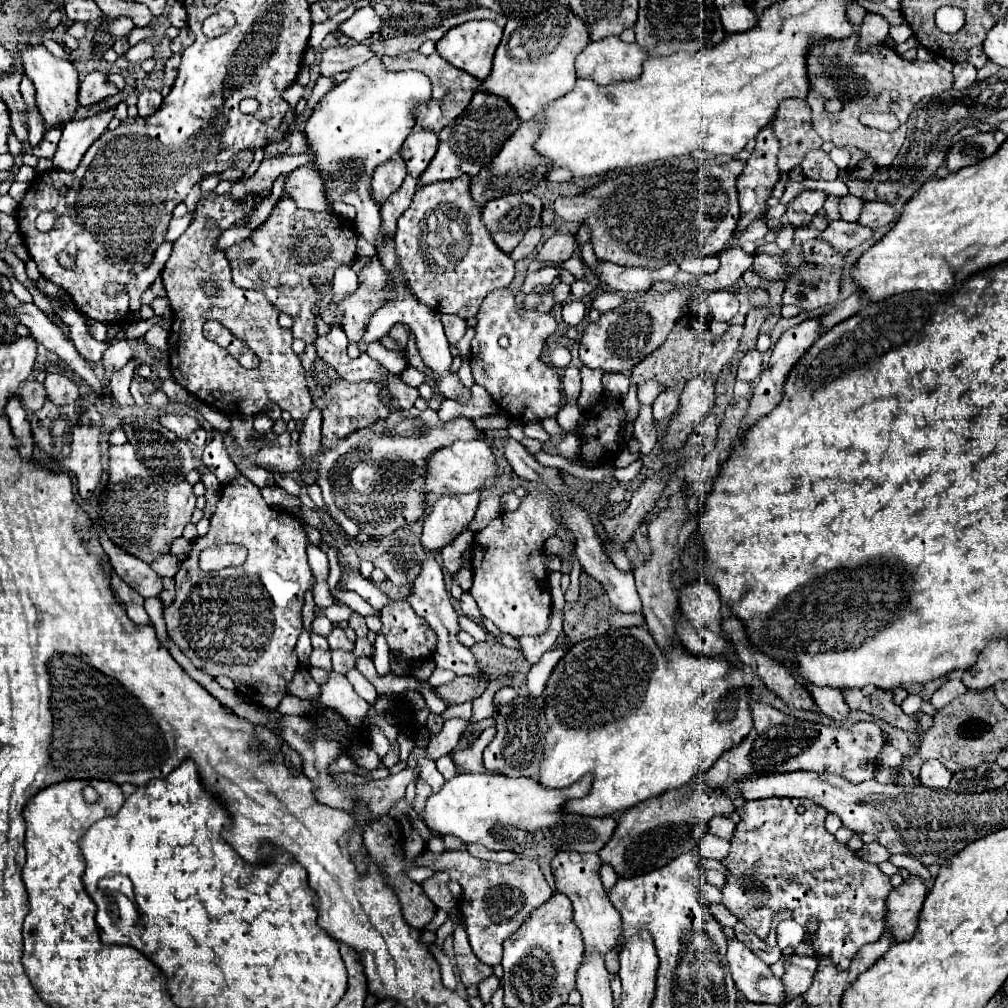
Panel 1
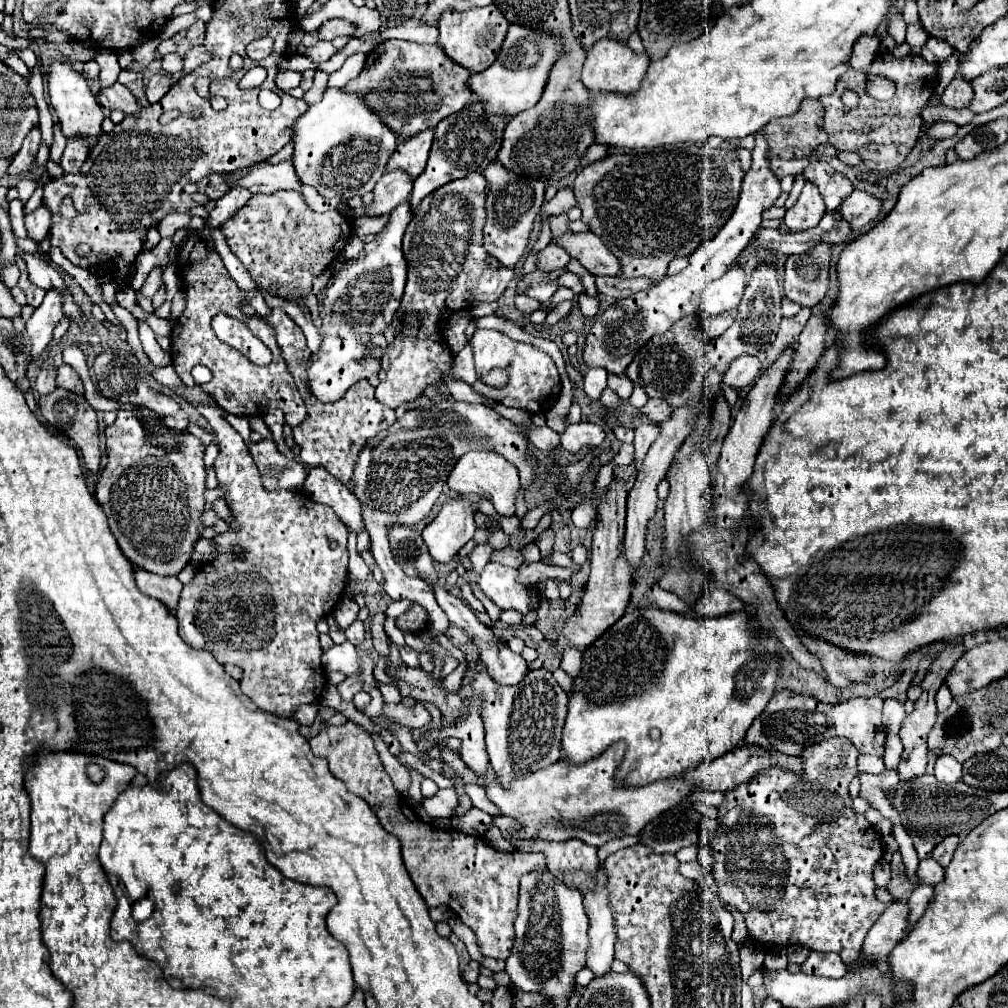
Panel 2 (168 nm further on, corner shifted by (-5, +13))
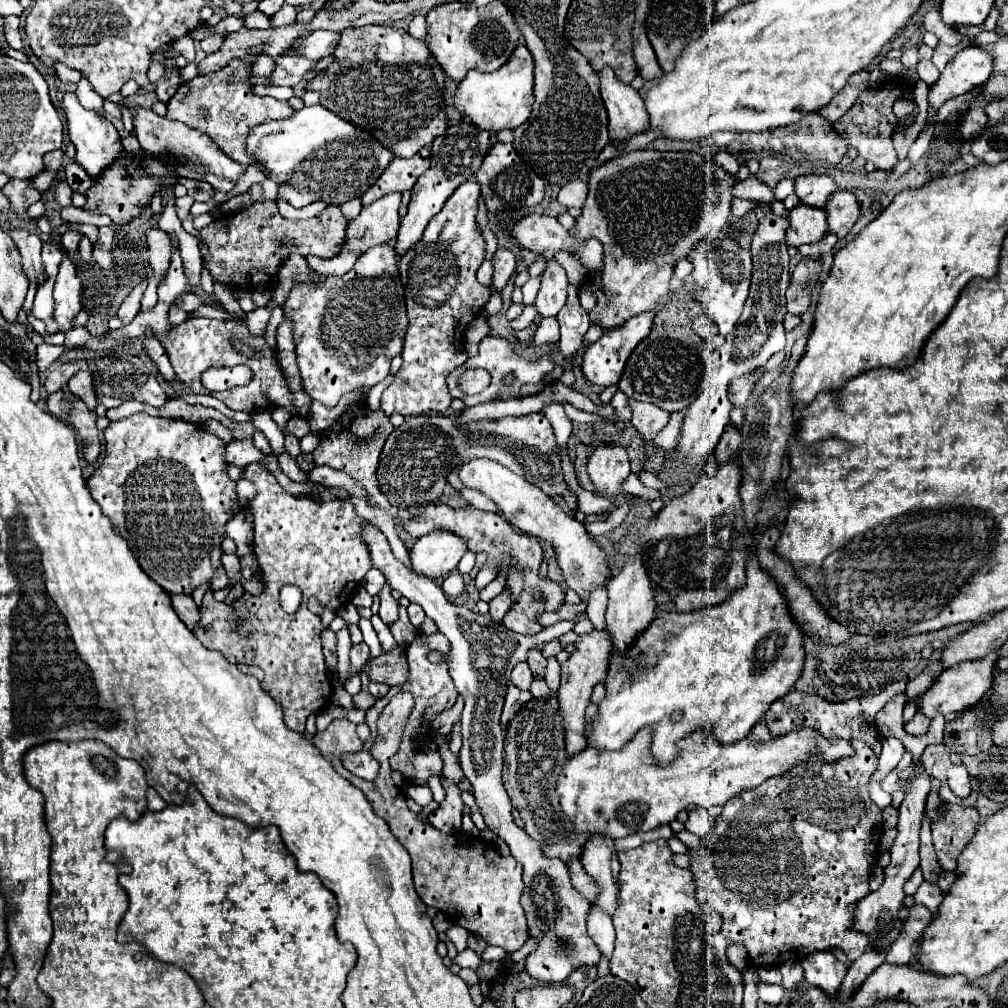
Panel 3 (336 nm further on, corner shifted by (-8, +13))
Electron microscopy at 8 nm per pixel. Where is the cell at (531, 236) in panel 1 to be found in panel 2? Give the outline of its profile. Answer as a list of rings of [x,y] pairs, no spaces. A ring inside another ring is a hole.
[[[565,187],[565,189],[559,189],[557,195],[543,205],[543,213],[545,215],[559,215],[559,213],[567,213],[571,207],[575,207],[577,201],[575,201],[575,193],[573,193],[573,187]]]

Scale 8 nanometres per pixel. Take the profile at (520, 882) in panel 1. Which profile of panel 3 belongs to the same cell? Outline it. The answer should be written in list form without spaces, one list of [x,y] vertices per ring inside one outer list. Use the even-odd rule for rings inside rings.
[[[398,693],[382,711],[378,721],[378,737],[372,747],[372,755],[380,761],[380,773],[374,781],[358,779],[356,775],[348,773],[340,763],[340,757],[345,753],[355,753],[363,749],[364,742],[356,732],[356,724],[348,719],[336,719],[328,725],[324,733],[316,733],[312,743],[320,749],[320,753],[332,763],[336,773],[346,777],[354,787],[358,787],[366,799],[372,803],[378,817],[382,817],[394,837],[406,847],[412,857],[412,871],[414,871],[414,885],[420,899],[428,907],[436,907],[446,913],[452,923],[480,935],[488,945],[498,945],[506,953],[518,951],[528,941],[528,927],[526,915],[520,905],[522,893],[522,865],[516,863],[512,855],[504,857],[494,847],[486,851],[486,843],[478,837],[466,833],[440,833],[428,821],[422,821],[416,813],[406,807],[406,795],[392,783],[390,779],[390,765],[388,759],[398,751],[402,727],[406,717],[410,715],[414,699],[410,693]]]

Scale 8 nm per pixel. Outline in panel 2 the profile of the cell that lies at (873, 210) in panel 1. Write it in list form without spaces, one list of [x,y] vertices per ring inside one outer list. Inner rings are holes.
[[[855,189],[843,199],[839,213],[849,223],[851,229],[861,229],[879,215],[879,209],[881,209],[879,199],[875,199],[873,195],[865,193],[865,191]]]

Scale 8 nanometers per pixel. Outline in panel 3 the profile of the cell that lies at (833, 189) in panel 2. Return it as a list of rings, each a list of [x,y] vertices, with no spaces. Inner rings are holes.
[[[800,175],[796,177],[796,195],[802,203],[812,207],[826,207],[826,199],[834,195],[838,185],[828,175]]]

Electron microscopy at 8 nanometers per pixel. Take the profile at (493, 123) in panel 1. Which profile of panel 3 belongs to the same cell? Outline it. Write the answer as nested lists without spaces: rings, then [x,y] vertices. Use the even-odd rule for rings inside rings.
[[[462,119],[456,125],[450,125],[448,131],[444,131],[442,135],[438,135],[438,139],[434,139],[432,143],[432,165],[430,169],[418,179],[418,183],[412,189],[412,199],[408,203],[408,213],[402,219],[400,231],[398,231],[398,241],[396,241],[396,251],[398,255],[406,253],[416,241],[422,239],[422,231],[426,229],[428,221],[442,209],[442,205],[446,203],[446,199],[452,195],[454,187],[458,187],[460,183],[468,181],[470,177],[474,177],[474,173],[480,169],[484,157],[488,155],[488,151],[492,149],[492,145],[496,143],[496,133],[492,131],[482,131],[478,127],[474,127],[468,119]]]

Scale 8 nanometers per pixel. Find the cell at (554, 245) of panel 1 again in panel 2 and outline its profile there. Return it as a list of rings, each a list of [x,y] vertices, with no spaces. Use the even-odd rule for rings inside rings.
[[[549,243],[539,255],[537,255],[537,269],[541,273],[551,273],[551,271],[557,271],[557,269],[565,269],[567,263],[569,263],[569,255],[567,251],[563,251],[561,247]]]

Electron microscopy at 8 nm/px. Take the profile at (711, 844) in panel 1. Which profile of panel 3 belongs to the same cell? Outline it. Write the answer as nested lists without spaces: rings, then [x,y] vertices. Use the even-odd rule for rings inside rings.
[[[696,807],[694,811],[690,811],[690,817],[686,821],[686,829],[696,833],[696,835],[700,835],[704,839],[714,829],[714,819],[710,817],[710,813],[706,809]]]

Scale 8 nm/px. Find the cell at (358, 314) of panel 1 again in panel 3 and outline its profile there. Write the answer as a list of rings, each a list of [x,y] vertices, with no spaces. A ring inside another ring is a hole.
[[[396,239],[372,247],[358,257],[348,273],[340,277],[322,277],[322,285],[296,285],[282,305],[284,315],[294,321],[294,343],[302,385],[312,399],[322,401],[326,407],[336,407],[338,399],[354,389],[384,381],[390,373],[390,359],[402,351],[408,319],[394,243]]]

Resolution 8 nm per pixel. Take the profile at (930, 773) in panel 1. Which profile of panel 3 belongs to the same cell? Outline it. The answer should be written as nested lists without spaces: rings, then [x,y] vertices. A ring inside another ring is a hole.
[[[952,765],[948,769],[946,781],[948,781],[948,787],[952,789],[952,793],[956,797],[968,797],[970,795],[970,775],[968,775],[964,765]]]

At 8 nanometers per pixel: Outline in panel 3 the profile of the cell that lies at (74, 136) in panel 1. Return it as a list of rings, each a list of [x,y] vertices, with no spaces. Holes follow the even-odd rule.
[[[72,161],[72,163],[66,165],[66,181],[68,181],[70,187],[72,187],[74,191],[78,191],[78,193],[84,193],[84,191],[90,189],[90,185],[92,185],[90,175],[86,175],[84,167],[80,167],[76,161]]]

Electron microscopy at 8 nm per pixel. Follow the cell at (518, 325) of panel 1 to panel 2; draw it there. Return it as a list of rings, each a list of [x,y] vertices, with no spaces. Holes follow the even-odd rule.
[[[475,331],[473,339],[469,341],[473,347],[473,357],[475,357],[475,371],[477,373],[489,373],[491,369],[507,369],[509,373],[509,383],[503,389],[493,389],[485,385],[483,381],[473,383],[473,391],[479,391],[481,395],[493,399],[495,403],[503,403],[505,407],[517,407],[527,413],[545,413],[553,407],[561,393],[561,379],[559,371],[553,363],[553,359],[543,353],[541,349],[529,345],[529,343],[519,343],[507,337],[501,331]]]

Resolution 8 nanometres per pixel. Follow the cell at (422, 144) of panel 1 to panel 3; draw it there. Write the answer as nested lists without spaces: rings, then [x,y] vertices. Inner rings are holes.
[[[422,147],[422,151],[418,151],[418,155],[414,155],[410,159],[394,157],[390,161],[390,167],[386,167],[382,177],[378,179],[378,183],[374,183],[374,187],[370,187],[370,191],[366,191],[366,195],[362,195],[362,205],[370,205],[372,201],[376,201],[382,195],[392,193],[392,191],[412,189],[414,183],[418,181],[418,177],[424,175],[428,167],[430,167],[430,151],[426,147]]]

